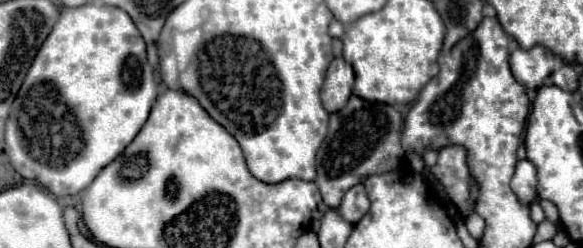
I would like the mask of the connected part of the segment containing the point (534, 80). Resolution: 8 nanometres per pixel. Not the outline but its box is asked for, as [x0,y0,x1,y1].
[510,46,563,88]

